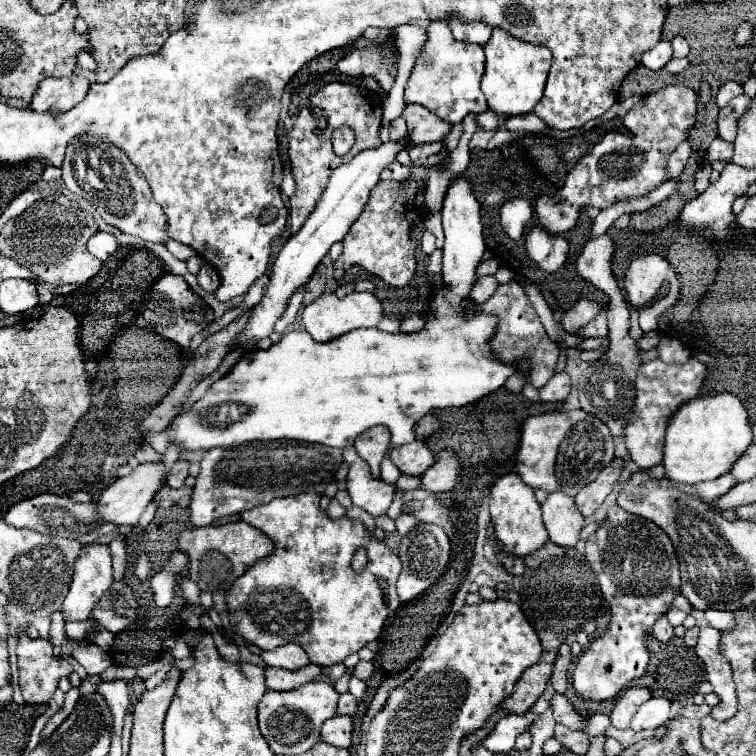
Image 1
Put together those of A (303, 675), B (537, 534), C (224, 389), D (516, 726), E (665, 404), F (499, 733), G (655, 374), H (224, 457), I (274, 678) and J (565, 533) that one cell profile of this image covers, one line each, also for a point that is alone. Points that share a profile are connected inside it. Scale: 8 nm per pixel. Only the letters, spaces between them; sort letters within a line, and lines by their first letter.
A I
B
C
D F
E G
H
J

